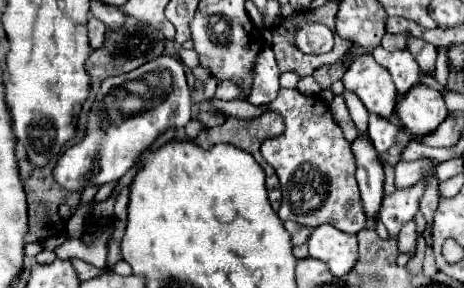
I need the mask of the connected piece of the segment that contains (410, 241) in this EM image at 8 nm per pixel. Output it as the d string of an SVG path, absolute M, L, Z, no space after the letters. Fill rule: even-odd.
M407 222L399 232L399 252L409 252L415 246L415 222Z

